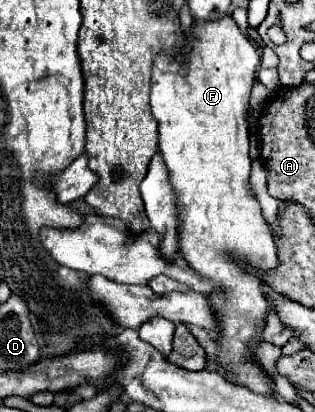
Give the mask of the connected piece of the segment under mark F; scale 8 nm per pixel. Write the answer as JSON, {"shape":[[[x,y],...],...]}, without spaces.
{"shape":[[[223,16],[223,20],[207,20],[207,24],[193,24],[191,26],[191,34],[187,36],[187,44],[189,48],[189,54],[181,54],[181,58],[173,58],[169,56],[167,52],[159,52],[153,60],[153,68],[151,68],[151,110],[159,122],[159,150],[165,158],[165,164],[169,168],[169,182],[171,186],[175,188],[175,198],[177,198],[177,208],[179,208],[179,252],[183,252],[185,260],[189,262],[189,266],[199,272],[203,278],[209,278],[211,282],[217,284],[217,292],[213,292],[209,296],[213,308],[219,312],[219,322],[221,322],[221,330],[219,330],[219,348],[221,348],[221,354],[219,354],[219,362],[221,362],[221,368],[223,370],[231,370],[235,372],[233,374],[233,380],[235,384],[243,384],[247,386],[249,390],[253,392],[259,392],[259,394],[267,394],[271,396],[273,394],[273,386],[271,386],[271,380],[267,378],[267,374],[253,362],[251,354],[249,354],[249,348],[247,348],[247,342],[253,338],[261,338],[261,332],[263,332],[263,320],[265,320],[265,314],[267,314],[267,300],[265,300],[265,292],[267,292],[267,286],[263,284],[263,278],[259,276],[253,276],[249,272],[245,272],[245,266],[247,264],[253,264],[255,268],[259,270],[271,270],[277,266],[277,252],[275,252],[275,240],[273,240],[273,234],[261,214],[261,206],[251,190],[251,184],[249,184],[249,172],[251,172],[251,158],[249,158],[249,124],[245,120],[247,116],[247,102],[249,102],[249,92],[251,92],[251,84],[257,76],[257,68],[261,64],[261,54],[257,50],[257,46],[253,46],[253,42],[239,30],[237,22],[233,20],[233,16]]]}

